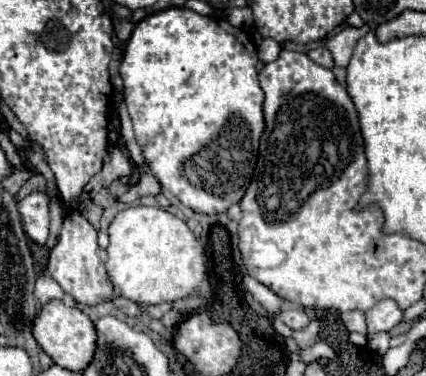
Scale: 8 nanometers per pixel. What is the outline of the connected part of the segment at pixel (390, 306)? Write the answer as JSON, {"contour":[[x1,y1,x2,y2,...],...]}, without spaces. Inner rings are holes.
{"contour":[[386,298,374,304,370,310,366,310,366,322,368,322,370,332,390,330,402,322,402,310,392,298]]}

